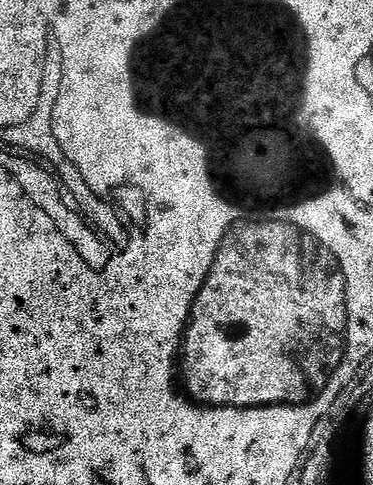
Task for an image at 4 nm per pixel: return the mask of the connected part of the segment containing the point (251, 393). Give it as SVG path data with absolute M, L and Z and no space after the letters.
M279 211L268 213L262 217L253 215L242 219L229 230L221 240L217 258L209 272L209 278L201 288L201 293L193 303L191 320L183 338L183 373L185 369L185 385L188 396L194 402L203 405L230 405L236 409L254 409L260 405L303 405L314 398L322 389L329 386L337 368L343 363L343 355L347 351L349 332L353 325L351 316L351 294L349 294L349 272L345 270L345 261L337 257L333 245L325 245L321 237L315 237L303 227L297 226L297 221L289 221Z

